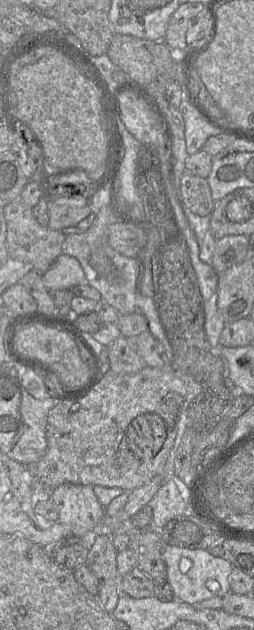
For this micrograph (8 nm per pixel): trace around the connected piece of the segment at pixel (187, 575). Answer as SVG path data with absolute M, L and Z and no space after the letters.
M172 545L164 546L162 553L167 582L178 601L194 605L213 597L224 597L231 592L229 576L233 566L229 561L216 557L205 549L188 549Z

